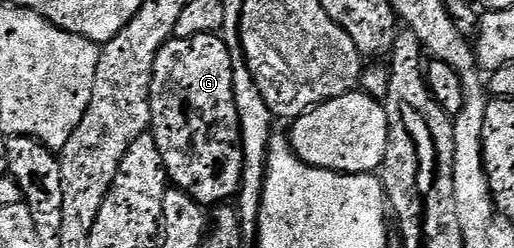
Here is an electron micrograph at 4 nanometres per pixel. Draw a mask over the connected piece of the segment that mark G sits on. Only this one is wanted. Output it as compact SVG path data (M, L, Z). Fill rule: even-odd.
M208 32L207 34L195 34L194 36L178 36L166 40L165 45L157 52L153 63L151 86L149 87L149 105L151 106L151 134L155 138L155 146L159 146L160 157L163 158L163 166L168 181L177 188L182 188L188 196L202 206L221 206L238 195L241 187L241 172L245 169L245 155L241 145L241 123L235 106L235 94L233 93L233 61L229 57L229 47L225 45L220 35Z

